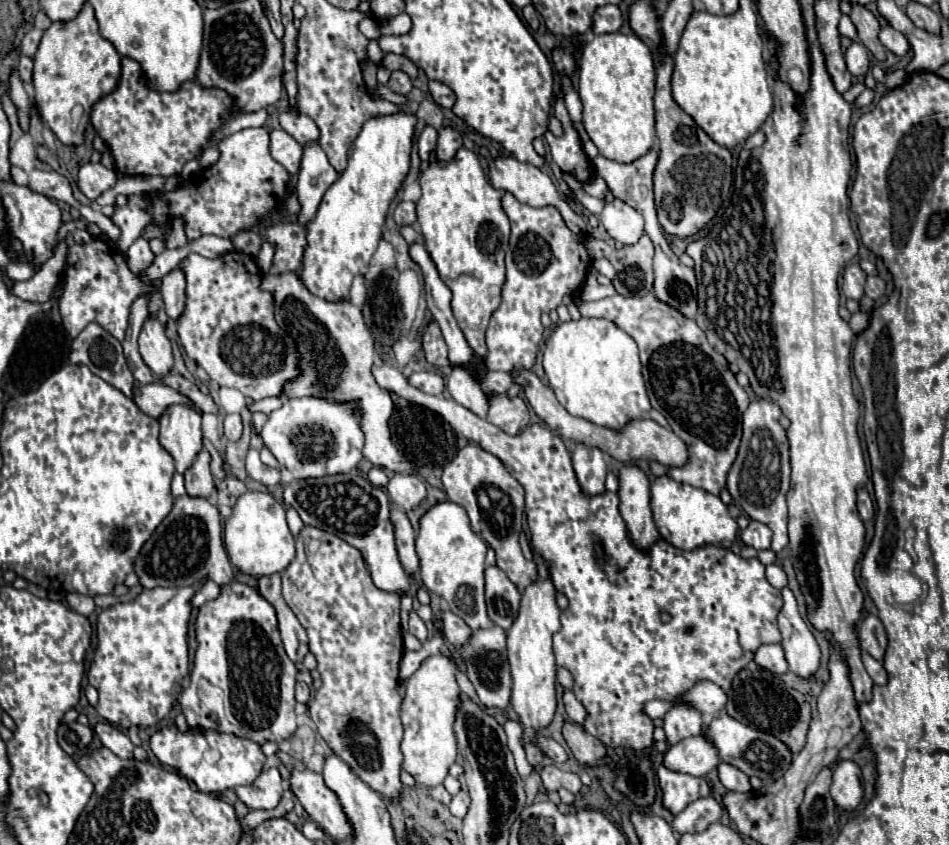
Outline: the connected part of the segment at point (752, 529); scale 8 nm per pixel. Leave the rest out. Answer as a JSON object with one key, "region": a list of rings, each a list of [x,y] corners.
{"region":[[[750,521],[750,525],[740,531],[740,539],[744,541],[744,545],[750,545],[754,549],[770,549],[770,543],[772,543],[772,531],[764,525],[764,523],[758,523],[758,521]]]}

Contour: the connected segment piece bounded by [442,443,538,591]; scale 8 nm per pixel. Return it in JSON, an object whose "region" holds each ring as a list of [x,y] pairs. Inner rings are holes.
{"region":[[[468,443],[454,461],[444,467],[442,483],[450,501],[460,503],[472,523],[476,535],[480,535],[494,551],[498,567],[524,591],[530,583],[538,579],[538,567],[534,561],[526,561],[520,545],[518,535],[522,531],[522,517],[524,517],[524,489],[522,485],[508,473],[508,469],[496,459],[492,453]],[[478,493],[484,493],[478,497]]]}

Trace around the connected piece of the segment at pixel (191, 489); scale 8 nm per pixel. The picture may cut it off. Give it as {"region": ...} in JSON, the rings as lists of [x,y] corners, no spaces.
{"region":[[[202,449],[198,453],[194,463],[186,469],[184,477],[186,477],[186,493],[190,497],[210,499],[210,495],[214,493],[214,479],[212,479],[212,473],[210,473],[210,455],[208,455],[208,451]]]}

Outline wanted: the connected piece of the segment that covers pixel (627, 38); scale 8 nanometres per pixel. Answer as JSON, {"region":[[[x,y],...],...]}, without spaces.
{"region":[[[608,33],[608,35],[596,35],[590,43],[586,43],[580,59],[580,99],[584,105],[584,129],[588,137],[598,147],[600,155],[618,163],[632,163],[638,157],[646,155],[654,141],[654,61],[650,47],[636,35],[624,35],[624,33]]]}

